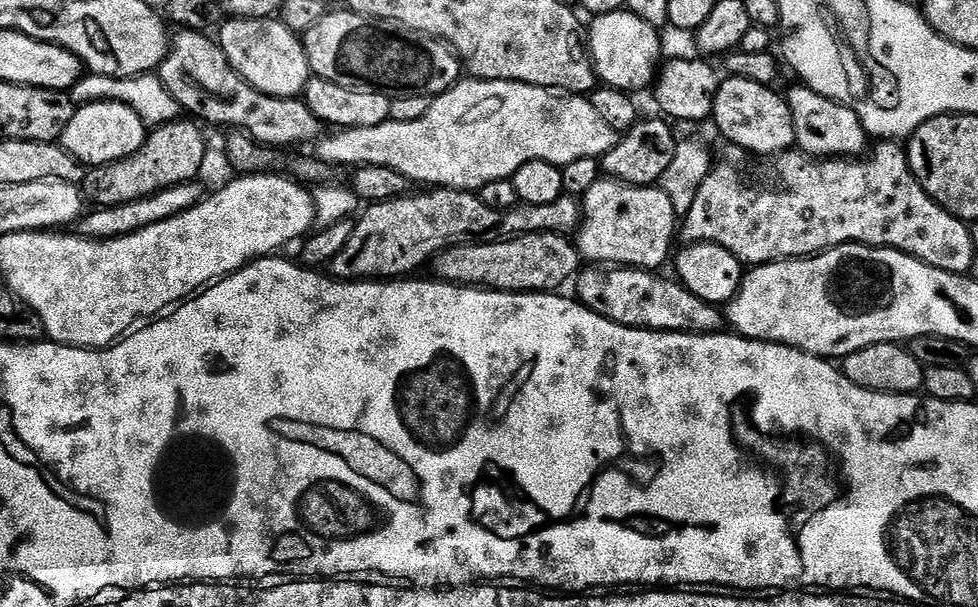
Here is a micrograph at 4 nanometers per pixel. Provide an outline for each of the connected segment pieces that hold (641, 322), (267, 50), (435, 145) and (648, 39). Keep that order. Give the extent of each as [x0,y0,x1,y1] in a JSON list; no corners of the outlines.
[[574,266,724,335],[218,18,313,98],[314,78,618,190],[586,10,661,94]]

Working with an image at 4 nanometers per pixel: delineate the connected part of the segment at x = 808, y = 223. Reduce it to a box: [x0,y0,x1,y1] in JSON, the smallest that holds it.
[682,140,932,266]

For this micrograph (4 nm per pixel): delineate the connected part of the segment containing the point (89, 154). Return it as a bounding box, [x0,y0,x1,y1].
[58,100,146,168]

